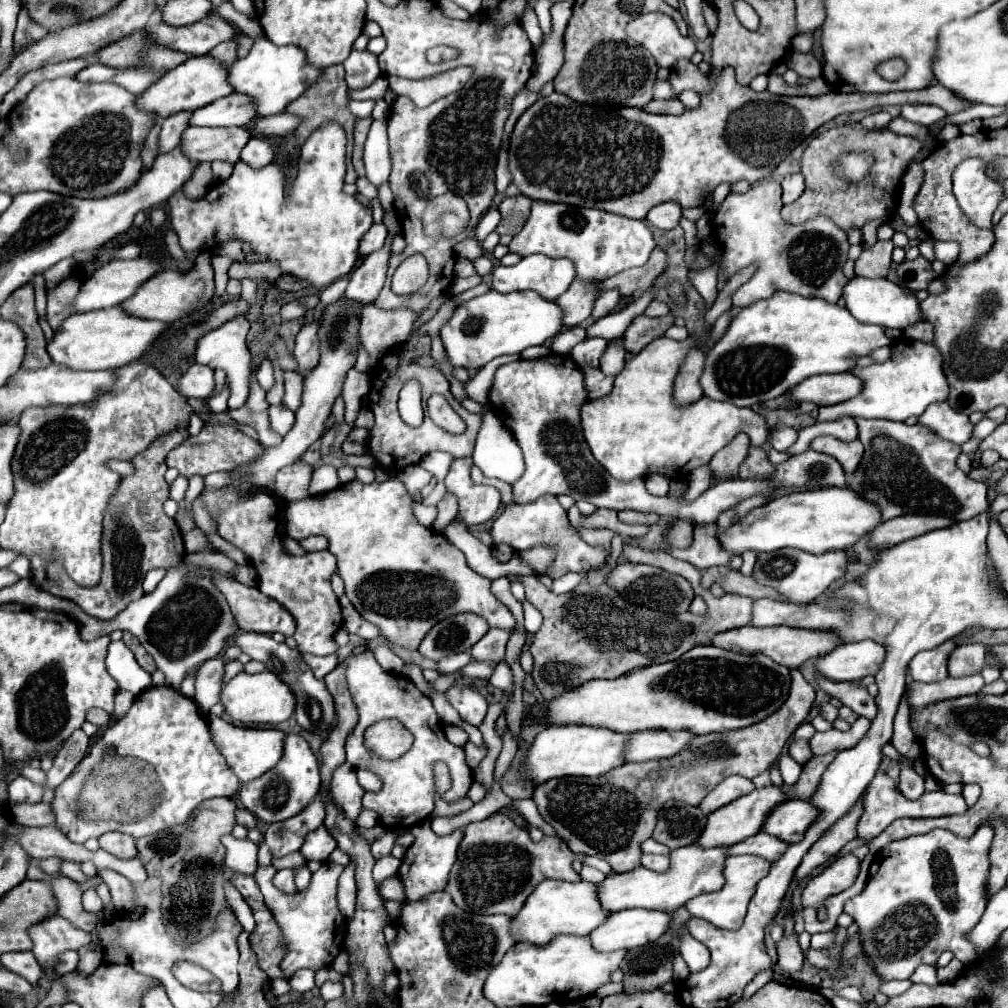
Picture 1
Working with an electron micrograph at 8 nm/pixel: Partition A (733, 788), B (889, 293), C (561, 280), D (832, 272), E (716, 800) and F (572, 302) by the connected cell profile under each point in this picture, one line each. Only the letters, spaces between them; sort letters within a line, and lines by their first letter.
A E
B
C
D
F

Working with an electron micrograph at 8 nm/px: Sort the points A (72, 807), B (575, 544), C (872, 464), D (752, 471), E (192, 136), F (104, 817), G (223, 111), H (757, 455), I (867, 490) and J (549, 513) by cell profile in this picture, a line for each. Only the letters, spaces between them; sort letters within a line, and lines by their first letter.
A F
B J
C I
D H
E
G

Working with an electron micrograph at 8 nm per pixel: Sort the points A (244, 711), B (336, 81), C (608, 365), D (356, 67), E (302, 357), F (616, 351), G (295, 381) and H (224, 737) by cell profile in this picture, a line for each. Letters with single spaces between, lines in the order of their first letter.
A
B
C F
D
E
G
H

